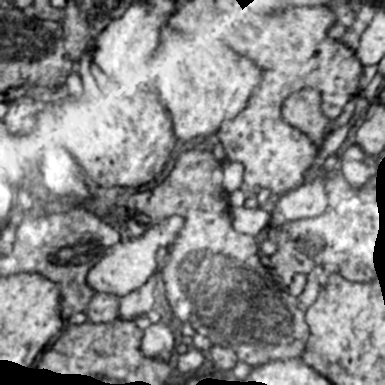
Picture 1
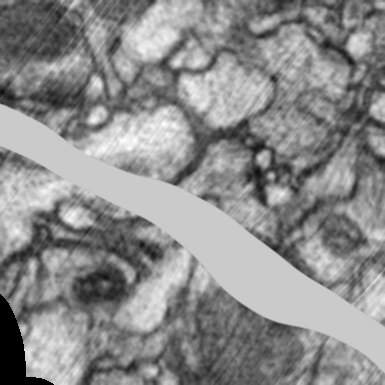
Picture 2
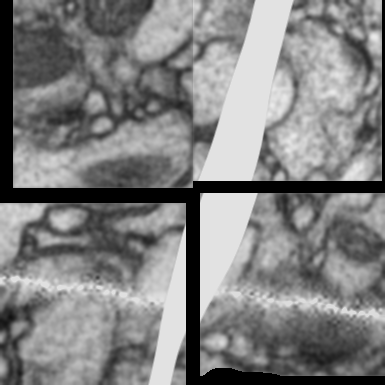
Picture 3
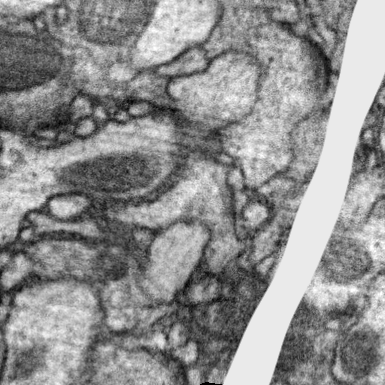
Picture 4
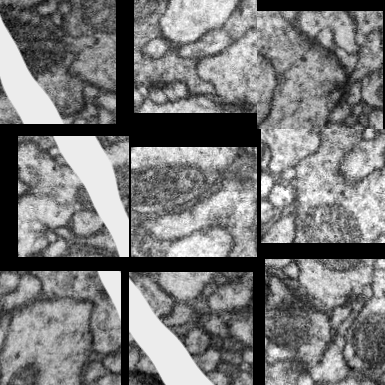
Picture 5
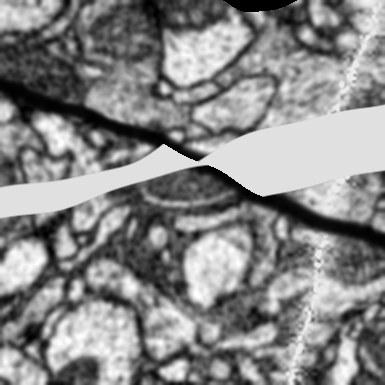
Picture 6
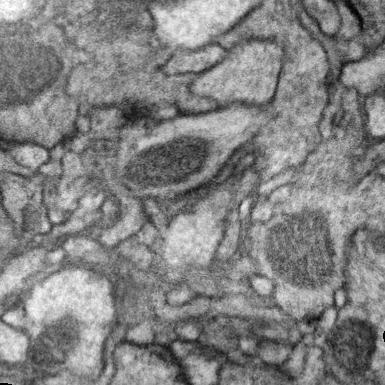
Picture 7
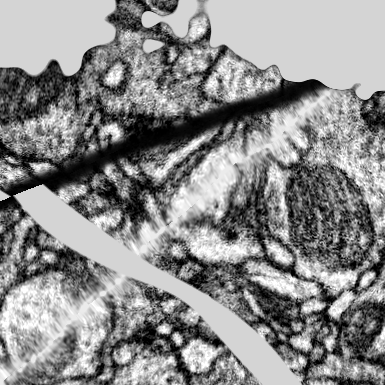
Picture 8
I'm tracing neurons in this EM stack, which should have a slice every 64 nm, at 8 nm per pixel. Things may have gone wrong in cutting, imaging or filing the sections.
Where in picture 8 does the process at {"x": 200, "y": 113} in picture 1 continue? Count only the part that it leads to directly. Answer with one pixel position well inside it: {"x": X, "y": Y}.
{"x": 254, "y": 73}

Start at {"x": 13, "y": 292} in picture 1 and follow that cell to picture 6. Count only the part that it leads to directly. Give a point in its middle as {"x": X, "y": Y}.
{"x": 97, "y": 347}

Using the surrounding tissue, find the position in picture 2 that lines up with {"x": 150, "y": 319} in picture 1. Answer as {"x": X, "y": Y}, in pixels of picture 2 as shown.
{"x": 160, "y": 368}

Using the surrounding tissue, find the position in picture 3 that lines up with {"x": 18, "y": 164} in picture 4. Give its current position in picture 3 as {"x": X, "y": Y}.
{"x": 30, "y": 162}

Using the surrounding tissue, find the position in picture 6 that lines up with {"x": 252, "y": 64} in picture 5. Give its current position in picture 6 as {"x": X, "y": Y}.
{"x": 240, "y": 106}

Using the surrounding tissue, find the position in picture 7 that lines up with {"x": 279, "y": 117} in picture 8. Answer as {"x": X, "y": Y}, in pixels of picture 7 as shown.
{"x": 280, "y": 155}

